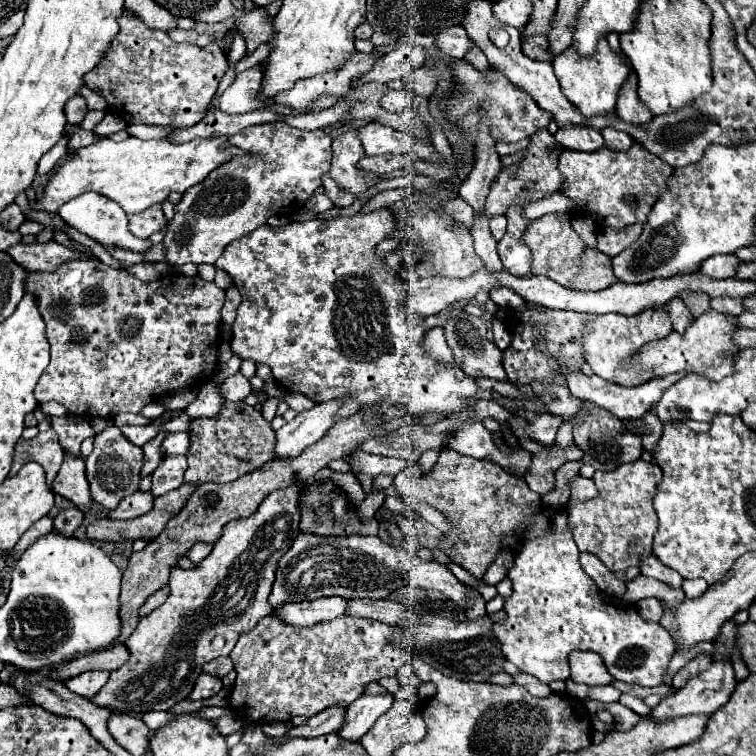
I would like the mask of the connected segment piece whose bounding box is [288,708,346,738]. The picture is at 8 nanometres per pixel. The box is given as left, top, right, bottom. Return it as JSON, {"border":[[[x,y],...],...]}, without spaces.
{"border":[[[328,708],[328,712],[320,712],[320,716],[312,716],[306,724],[294,726],[288,736],[304,736],[304,738],[314,738],[314,736],[324,736],[330,732],[336,732],[342,728],[346,716],[346,708]]]}

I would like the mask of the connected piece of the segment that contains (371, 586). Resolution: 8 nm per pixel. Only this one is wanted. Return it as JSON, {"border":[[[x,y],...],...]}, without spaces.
{"border":[[[300,534],[290,550],[280,558],[276,580],[270,594],[272,610],[290,604],[316,600],[324,596],[342,598],[386,598],[394,590],[402,588],[404,582],[416,588],[440,590],[460,608],[466,606],[466,586],[456,580],[456,576],[438,562],[426,562],[414,554],[404,552],[400,544],[386,544],[378,536],[316,536]]]}

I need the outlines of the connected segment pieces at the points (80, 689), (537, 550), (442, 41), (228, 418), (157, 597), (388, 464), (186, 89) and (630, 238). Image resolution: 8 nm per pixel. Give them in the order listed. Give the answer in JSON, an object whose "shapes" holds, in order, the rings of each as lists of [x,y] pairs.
{"shapes":[[[[92,670],[92,672],[84,672],[80,676],[74,676],[72,680],[64,682],[74,694],[78,696],[84,696],[84,698],[90,698],[94,696],[110,678],[110,672],[108,670]]],[[[544,508],[540,510],[530,530],[526,532],[520,550],[514,554],[514,566],[508,572],[512,580],[514,592],[506,600],[504,610],[508,618],[500,624],[494,624],[494,634],[502,644],[504,656],[514,662],[522,672],[536,676],[538,680],[550,684],[554,680],[568,680],[570,666],[568,656],[574,650],[592,650],[600,654],[608,672],[622,682],[638,684],[638,686],[658,686],[662,684],[662,676],[666,674],[668,662],[674,654],[672,636],[668,630],[656,622],[646,622],[634,604],[626,604],[620,598],[612,598],[604,594],[596,582],[582,570],[580,552],[572,540],[572,532],[568,528],[568,514],[564,508]]],[[[452,26],[452,28],[444,28],[440,34],[438,34],[438,48],[444,52],[444,54],[450,54],[452,58],[456,60],[462,60],[468,50],[472,48],[472,40],[470,36],[464,32],[464,28],[458,28],[458,26]]],[[[226,402],[216,418],[196,418],[190,428],[190,452],[186,456],[188,470],[184,474],[186,484],[204,482],[234,482],[244,472],[252,472],[258,466],[274,458],[276,432],[270,422],[256,408],[246,402]]],[[[164,586],[164,588],[160,588],[158,592],[154,592],[146,602],[144,602],[144,606],[140,608],[140,616],[148,616],[152,610],[156,610],[160,604],[164,604],[164,600],[168,598],[168,586]]],[[[358,450],[358,452],[352,452],[348,464],[354,472],[366,474],[374,480],[380,474],[398,476],[398,472],[404,470],[410,462],[404,458],[388,458],[388,456],[378,456],[378,454],[368,454],[368,452]]],[[[124,12],[118,20],[120,32],[108,54],[84,76],[90,90],[106,98],[108,110],[126,124],[162,124],[188,128],[204,118],[222,76],[228,70],[226,52],[218,44],[200,48],[178,44],[162,30],[148,28],[142,20]]],[[[636,222],[624,230],[604,230],[598,234],[598,250],[604,252],[606,256],[616,256],[624,248],[628,248],[632,242],[636,242],[642,234],[642,224]]]]}

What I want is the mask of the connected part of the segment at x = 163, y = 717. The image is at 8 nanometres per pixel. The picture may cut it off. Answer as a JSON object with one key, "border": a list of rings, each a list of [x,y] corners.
{"border":[[[148,712],[148,714],[144,714],[144,722],[146,722],[146,726],[154,732],[154,730],[158,730],[158,728],[164,728],[168,722],[172,722],[176,716],[174,714],[170,714],[170,712]]]}

